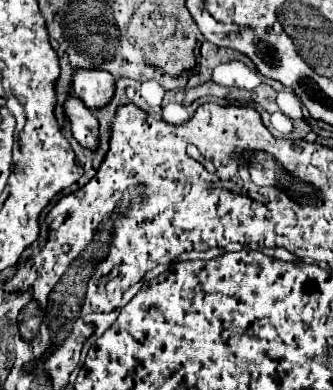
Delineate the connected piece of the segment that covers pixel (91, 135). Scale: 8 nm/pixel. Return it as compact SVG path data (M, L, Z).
M68 96L66 104L64 104L66 116L72 124L72 134L74 138L88 150L96 150L98 148L98 120L92 114L92 110L88 110L80 98L76 96Z

